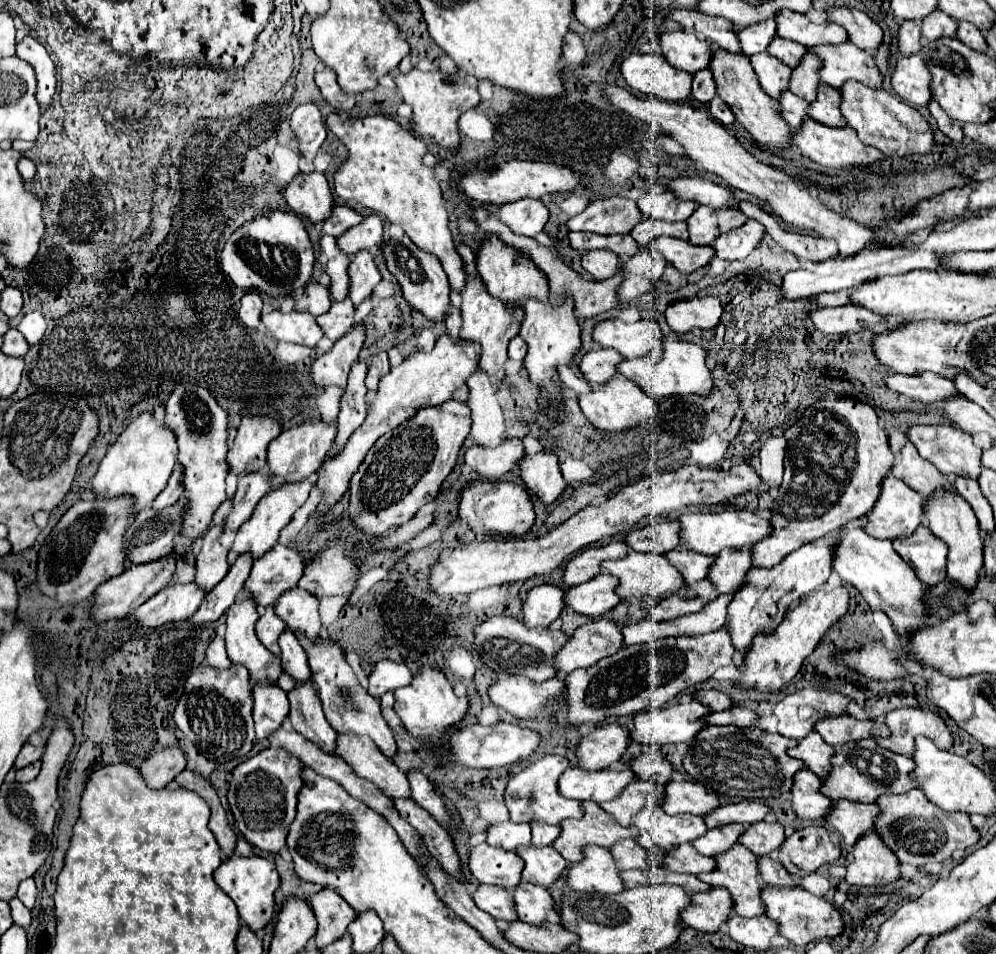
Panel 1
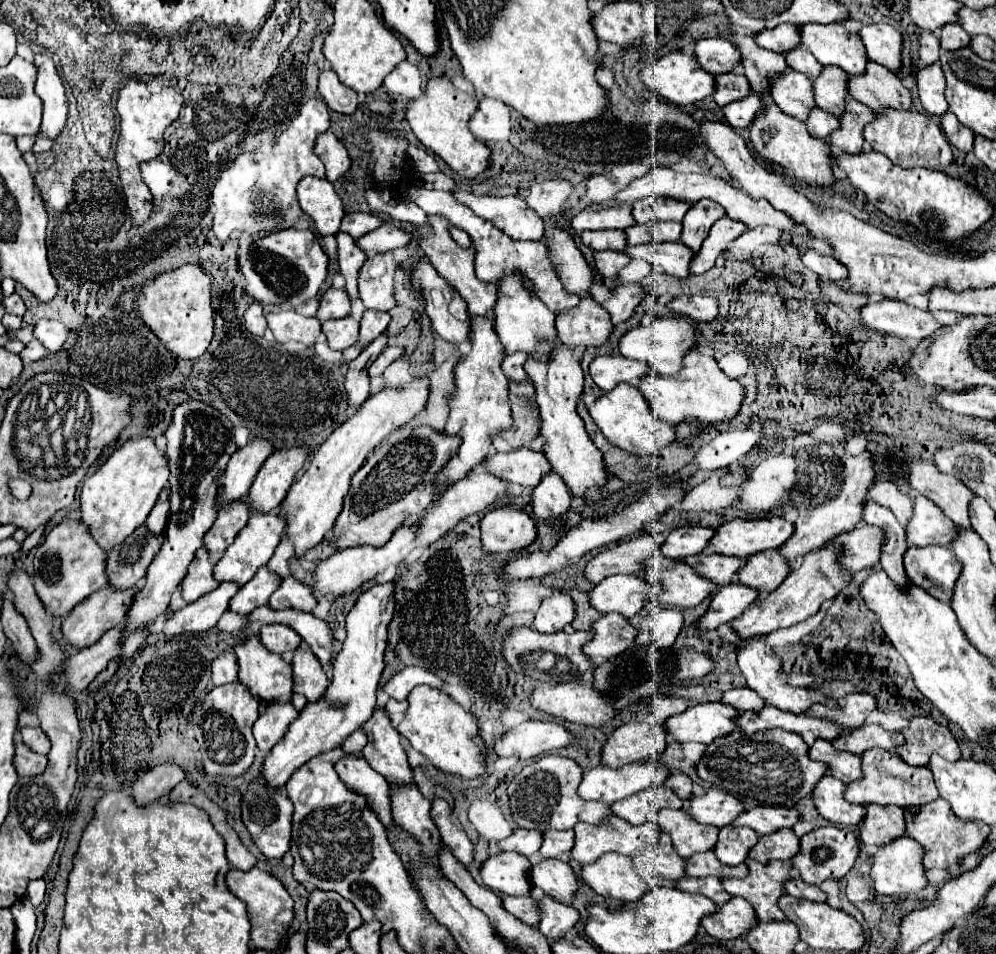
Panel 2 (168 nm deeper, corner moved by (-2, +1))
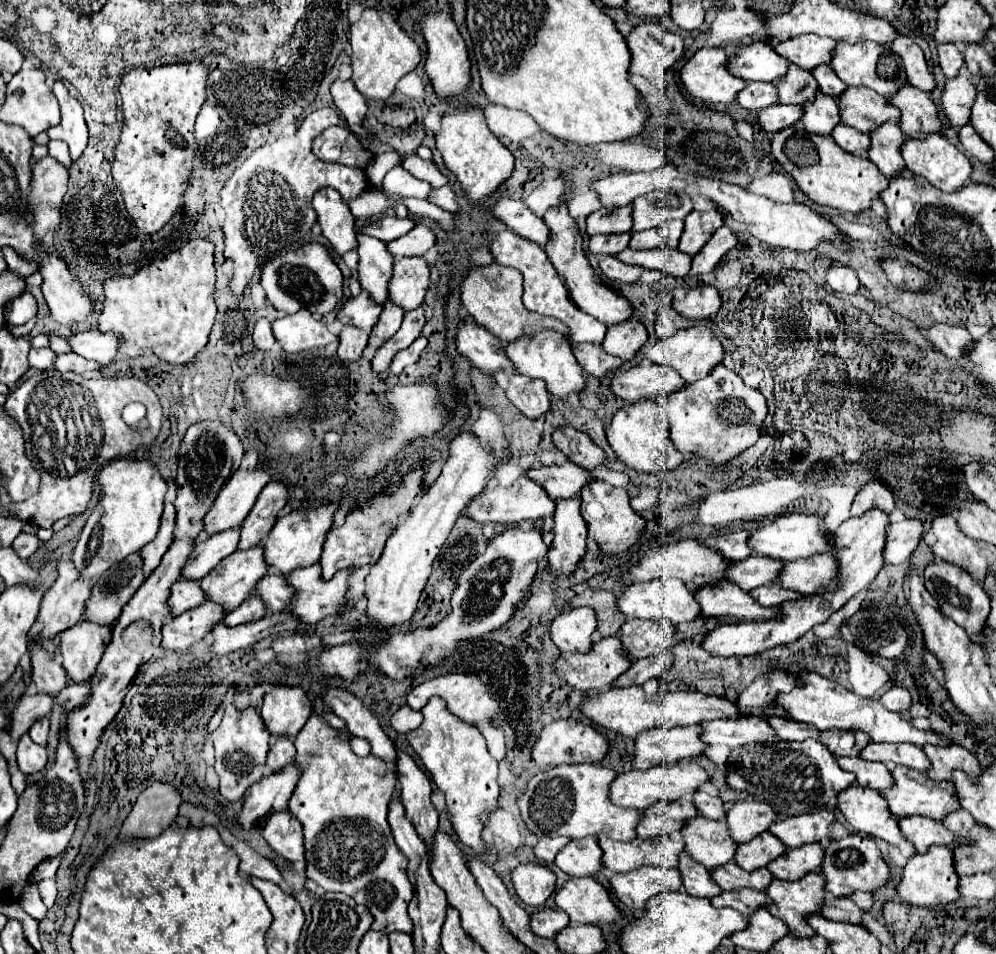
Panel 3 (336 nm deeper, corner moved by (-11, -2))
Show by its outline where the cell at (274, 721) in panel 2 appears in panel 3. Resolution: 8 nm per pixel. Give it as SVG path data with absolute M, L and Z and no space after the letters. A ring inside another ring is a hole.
M279 735L267 753L267 767L277 771L295 759L295 737Z

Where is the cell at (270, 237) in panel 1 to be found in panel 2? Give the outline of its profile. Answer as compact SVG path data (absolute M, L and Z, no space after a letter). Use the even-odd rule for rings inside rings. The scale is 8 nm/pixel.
M290 228L290 230L268 234L262 240L254 242L250 246L250 258L240 266L240 274L246 280L246 292L250 296L254 296L256 302L260 302L260 304L288 302L292 306L300 306L300 304L308 302L310 298L318 296L318 292L320 292L320 288L328 276L328 256L324 254L320 242L316 242L316 236L312 234L312 230Z

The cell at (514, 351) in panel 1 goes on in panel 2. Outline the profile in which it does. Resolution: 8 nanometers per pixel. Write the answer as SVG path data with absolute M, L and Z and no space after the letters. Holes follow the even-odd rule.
M526 354L506 356L504 362L502 362L502 372L512 382L526 382L528 380L528 374L524 370L524 364L526 364Z

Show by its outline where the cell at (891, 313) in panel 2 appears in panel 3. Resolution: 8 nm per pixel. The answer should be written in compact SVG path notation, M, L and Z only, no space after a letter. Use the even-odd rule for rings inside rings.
M943 323L929 327L927 339L933 343L935 349L939 349L945 357L953 361L961 359L961 353L965 353L965 345L973 341L965 327L953 327L953 325L943 325Z

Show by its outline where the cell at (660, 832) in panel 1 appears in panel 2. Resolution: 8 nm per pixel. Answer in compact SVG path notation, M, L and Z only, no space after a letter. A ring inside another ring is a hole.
M670 808L658 812L658 826L672 836L674 848L682 858L690 858L696 852L712 850L720 832L714 826L704 826L696 822L686 810Z

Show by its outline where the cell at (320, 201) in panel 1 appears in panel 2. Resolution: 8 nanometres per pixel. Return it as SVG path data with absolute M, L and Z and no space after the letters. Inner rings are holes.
M306 176L298 182L300 208L314 220L318 234L336 236L344 216L342 200L326 178Z

